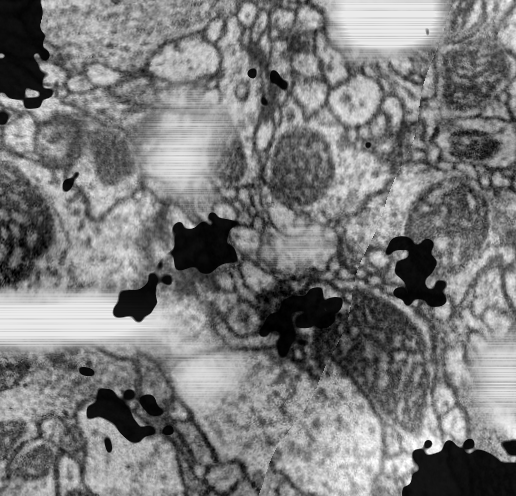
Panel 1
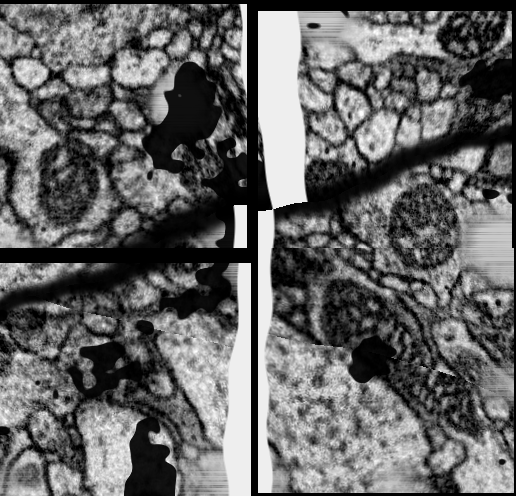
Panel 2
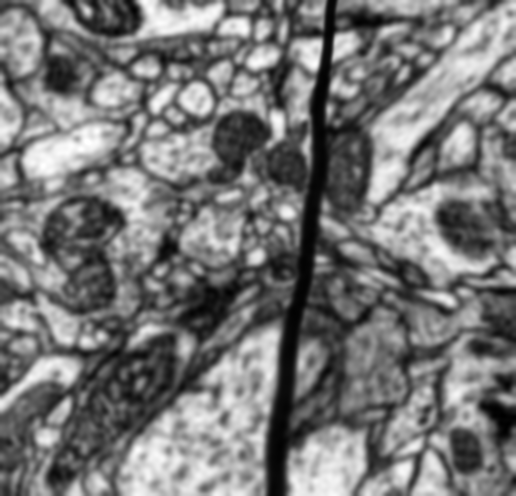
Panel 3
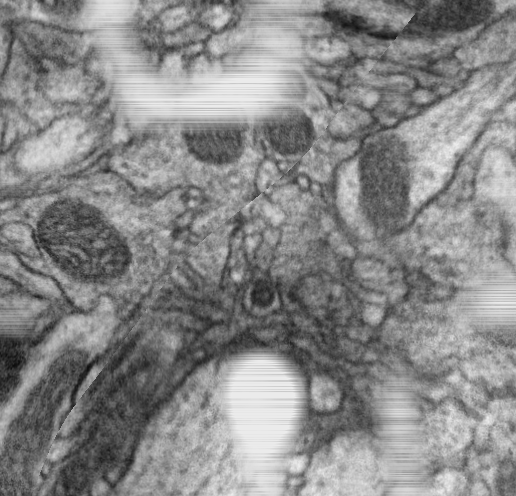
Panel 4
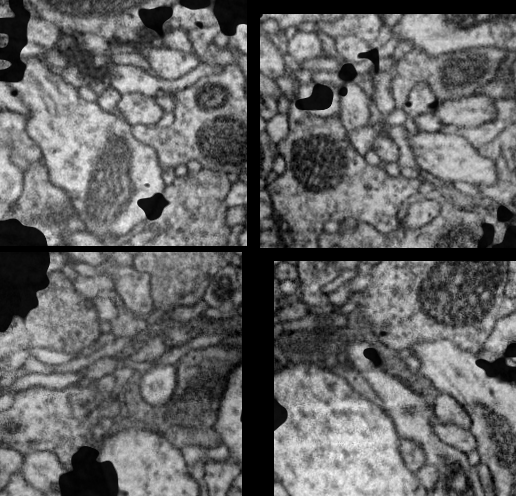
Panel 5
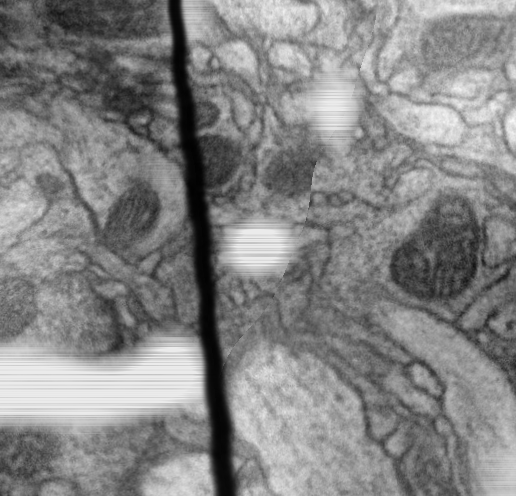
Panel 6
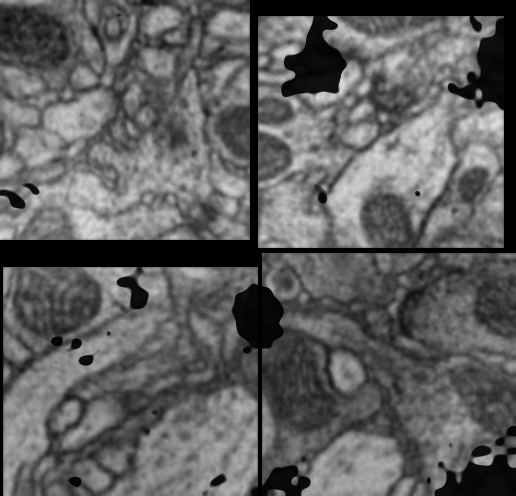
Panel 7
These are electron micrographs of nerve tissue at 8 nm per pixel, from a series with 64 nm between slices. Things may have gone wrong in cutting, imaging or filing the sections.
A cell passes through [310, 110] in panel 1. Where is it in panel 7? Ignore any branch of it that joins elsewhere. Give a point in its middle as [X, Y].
[161, 63]

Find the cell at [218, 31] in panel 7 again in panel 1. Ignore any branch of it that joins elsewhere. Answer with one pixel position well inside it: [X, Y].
[302, 61]

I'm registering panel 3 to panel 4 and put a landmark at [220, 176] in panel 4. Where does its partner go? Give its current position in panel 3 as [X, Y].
[214, 193]

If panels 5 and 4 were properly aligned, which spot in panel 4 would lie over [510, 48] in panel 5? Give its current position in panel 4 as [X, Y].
[9, 22]

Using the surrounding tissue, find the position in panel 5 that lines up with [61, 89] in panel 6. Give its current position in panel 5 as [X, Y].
[42, 65]

